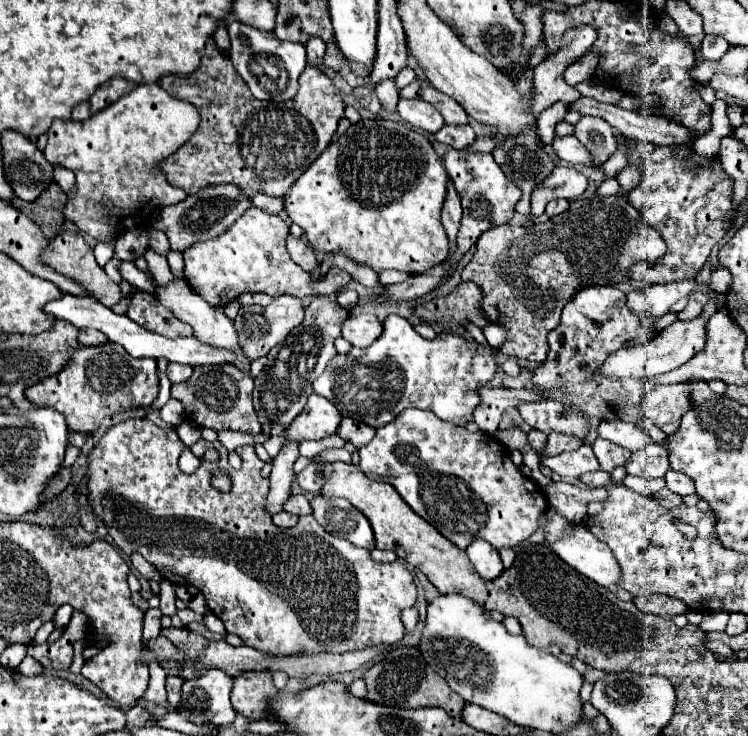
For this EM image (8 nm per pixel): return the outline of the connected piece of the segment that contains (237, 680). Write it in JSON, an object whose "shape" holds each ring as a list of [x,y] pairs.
{"shape":[[[243,671],[233,677],[231,703],[237,713],[253,719],[269,719],[267,701],[277,693],[269,671]]]}

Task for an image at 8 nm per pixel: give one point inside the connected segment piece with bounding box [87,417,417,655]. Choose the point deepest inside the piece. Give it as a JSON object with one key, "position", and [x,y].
{"position":[302,590]}

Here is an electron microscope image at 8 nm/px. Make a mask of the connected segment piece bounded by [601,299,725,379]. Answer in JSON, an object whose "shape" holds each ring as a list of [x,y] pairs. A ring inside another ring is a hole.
{"shape":[[[707,299],[705,307],[703,307],[703,313],[697,319],[675,321],[673,325],[663,329],[655,337],[655,341],[649,341],[641,347],[629,347],[629,349],[615,351],[603,363],[603,367],[601,367],[603,375],[611,375],[611,377],[617,377],[617,379],[623,379],[623,377],[653,377],[653,375],[677,369],[679,365],[687,363],[695,353],[703,351],[703,347],[707,343],[707,319],[715,311],[719,311],[721,307],[725,307],[725,299]]]}

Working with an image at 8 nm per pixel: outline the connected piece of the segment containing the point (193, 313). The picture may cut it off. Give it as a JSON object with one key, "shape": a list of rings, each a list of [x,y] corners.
{"shape":[[[177,279],[173,283],[169,283],[167,287],[159,287],[159,295],[157,299],[165,305],[171,307],[171,311],[175,311],[175,317],[181,319],[183,323],[189,323],[193,327],[193,335],[197,339],[203,339],[203,343],[211,343],[213,347],[227,347],[227,349],[241,349],[239,343],[239,335],[233,327],[233,321],[223,313],[223,307],[215,307],[207,301],[203,301],[203,297],[199,297],[195,291],[191,291],[191,287],[187,285],[185,279]]]}

